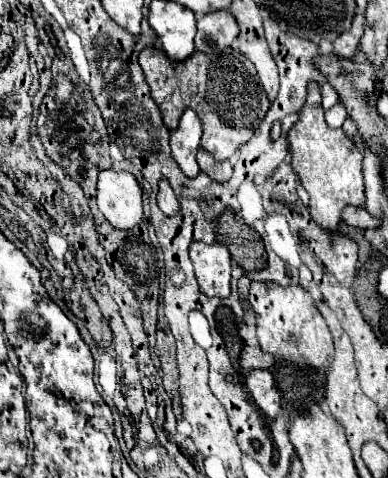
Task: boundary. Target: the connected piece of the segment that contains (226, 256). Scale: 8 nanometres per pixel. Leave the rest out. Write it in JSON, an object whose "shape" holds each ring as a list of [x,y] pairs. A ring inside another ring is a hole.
{"shape":[[[200,243],[190,245],[190,259],[194,263],[194,273],[200,291],[208,297],[228,297],[230,295],[230,253],[226,245],[220,243]]]}

